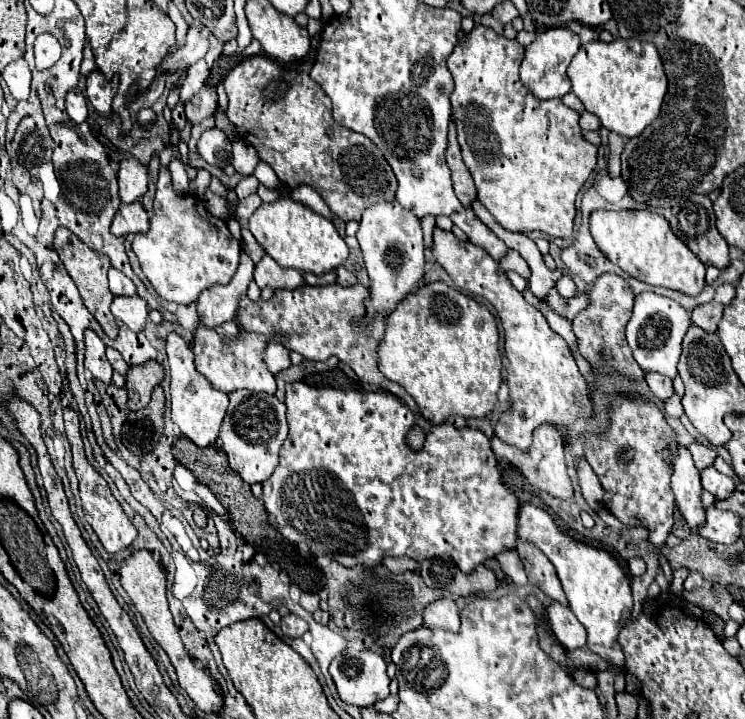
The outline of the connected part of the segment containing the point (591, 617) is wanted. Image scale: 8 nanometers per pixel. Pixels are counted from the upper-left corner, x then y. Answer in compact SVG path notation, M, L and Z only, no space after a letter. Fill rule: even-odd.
M522 503L520 507L518 535L528 543L536 545L542 553L546 553L546 557L556 567L568 605L588 633L586 647L596 655L600 655L602 659L610 661L612 665L624 667L624 653L618 643L618 633L626 623L626 619L630 617L632 593L630 593L630 581L622 571L620 563L610 553L578 543L572 537L564 535L564 529L556 525L544 509L532 503Z

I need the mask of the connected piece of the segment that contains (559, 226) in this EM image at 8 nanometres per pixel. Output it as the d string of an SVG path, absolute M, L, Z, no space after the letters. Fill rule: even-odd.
M476 25L466 39L458 41L446 65L454 77L456 89L450 95L454 123L462 157L472 173L478 201L496 217L496 221L518 233L540 231L550 237L570 237L576 215L574 199L590 173L596 167L598 149L586 143L578 127L578 113L562 103L562 99L536 99L518 77L518 67L524 57L524 47L516 39L506 39L494 29Z

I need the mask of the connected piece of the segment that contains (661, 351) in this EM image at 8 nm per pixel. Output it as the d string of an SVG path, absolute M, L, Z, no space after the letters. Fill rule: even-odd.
M640 293L634 299L634 307L632 307L632 317L626 325L626 341L632 349L632 355L636 359L636 363L644 369L644 371L656 371L662 373L670 379L674 379L678 375L678 359L682 353L682 339L686 335L686 331L690 329L692 321L688 317L688 313L672 299L656 295L656 293Z

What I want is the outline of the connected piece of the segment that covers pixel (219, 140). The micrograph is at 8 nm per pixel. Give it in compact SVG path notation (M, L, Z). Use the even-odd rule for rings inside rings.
M208 129L198 139L198 153L200 157L214 167L224 169L232 159L232 143L220 129Z

